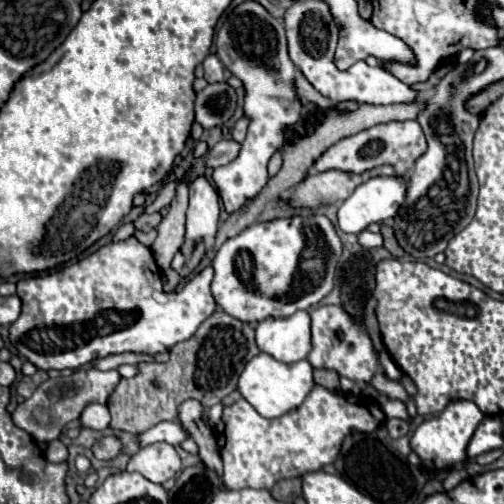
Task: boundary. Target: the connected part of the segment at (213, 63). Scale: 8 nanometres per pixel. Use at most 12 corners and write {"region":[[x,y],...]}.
{"region":[[216,55],[202,63],[208,83],[224,81],[224,67]]}

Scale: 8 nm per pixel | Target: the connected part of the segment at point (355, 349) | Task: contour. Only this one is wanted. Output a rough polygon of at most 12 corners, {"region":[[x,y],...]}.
{"region":[[342,305],[310,311],[314,369],[358,385],[378,371],[366,329]]}

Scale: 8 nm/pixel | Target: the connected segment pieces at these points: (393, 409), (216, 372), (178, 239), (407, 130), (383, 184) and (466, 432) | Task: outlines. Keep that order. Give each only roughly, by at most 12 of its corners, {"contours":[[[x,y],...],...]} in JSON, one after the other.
{"contours":[[[388,399],[382,405],[386,417],[408,419],[406,405],[402,401]],[[216,309],[170,361],[138,363],[108,397],[110,427],[140,433],[210,409],[258,347]],[[180,183],[150,247],[162,271],[186,241],[188,187]],[[388,121],[340,139],[314,171],[406,175],[426,151],[416,121]],[[372,177],[340,205],[338,225],[360,233],[396,215],[404,177]],[[452,399],[418,425],[410,447],[430,469],[466,461],[484,415]]]}

